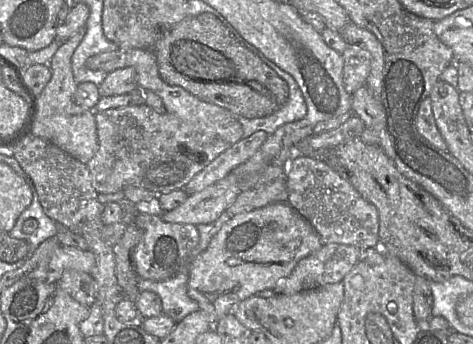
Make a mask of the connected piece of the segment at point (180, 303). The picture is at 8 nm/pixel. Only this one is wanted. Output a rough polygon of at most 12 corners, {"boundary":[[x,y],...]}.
{"boundary":[[186,269],[164,281],[139,278],[158,294],[163,313],[179,323],[200,309],[188,295]]}

